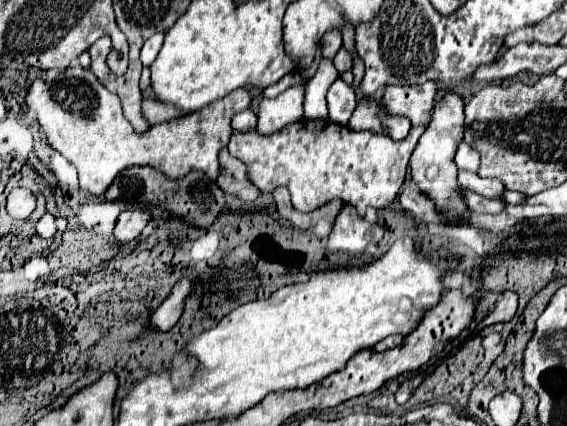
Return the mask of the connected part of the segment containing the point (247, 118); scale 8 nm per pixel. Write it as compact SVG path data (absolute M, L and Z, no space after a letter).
M244 109L232 117L232 129L236 131L250 131L256 127L256 115L252 109Z

